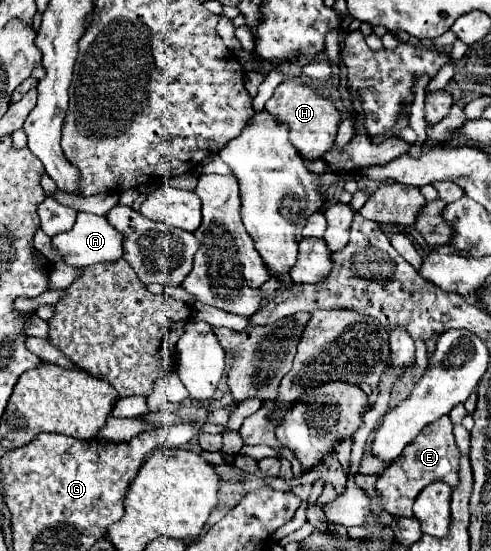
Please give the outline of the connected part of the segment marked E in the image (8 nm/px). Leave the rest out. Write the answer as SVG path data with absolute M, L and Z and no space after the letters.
M443 416L435 420L435 424L427 424L419 436L407 444L407 448L401 452L399 458L391 462L391 466L379 476L375 488L377 494L381 496L381 508L389 512L391 516L413 516L413 502L415 496L431 482L443 480L449 486L455 486L459 482L457 470L459 470L459 450L455 446L455 436L453 436L453 424L449 416Z

